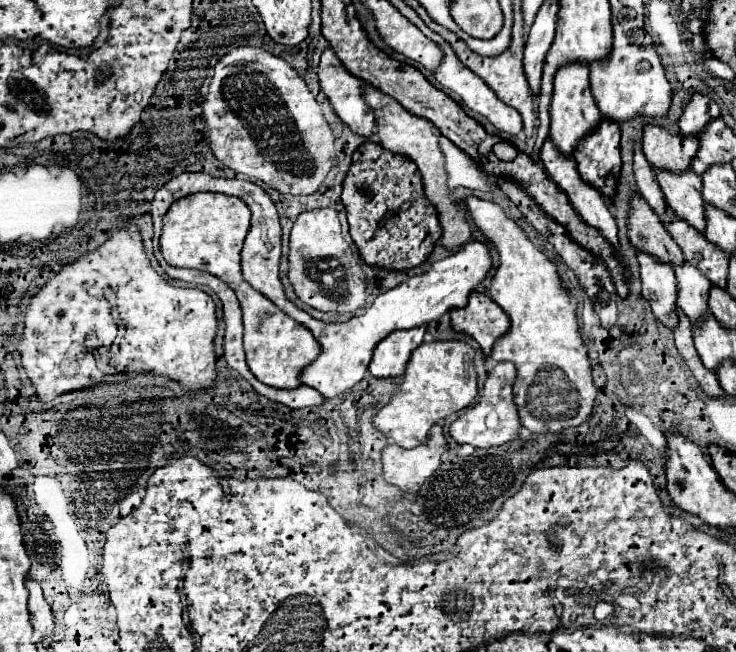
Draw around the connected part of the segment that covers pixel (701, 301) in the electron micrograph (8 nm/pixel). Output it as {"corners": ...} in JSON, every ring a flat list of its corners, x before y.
{"corners":[[687,262,675,268,675,276,679,286,677,306,687,314,687,318,691,320,691,326,697,328,709,316,707,300,709,300,711,282,695,266]]}

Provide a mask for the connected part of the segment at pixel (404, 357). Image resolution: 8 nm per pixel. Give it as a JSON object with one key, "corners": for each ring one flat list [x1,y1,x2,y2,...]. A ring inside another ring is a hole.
{"corners":[[425,326,415,330,397,330,395,334,389,334,373,350,373,360,369,364,371,374,383,380,401,378,411,352,423,342,423,334,425,334]]}

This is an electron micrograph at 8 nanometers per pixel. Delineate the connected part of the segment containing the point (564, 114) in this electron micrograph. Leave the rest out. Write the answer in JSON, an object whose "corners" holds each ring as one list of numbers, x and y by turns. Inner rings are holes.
{"corners":[[571,64,571,66,563,66,557,70,549,112,551,112,551,136,549,138,563,156,571,156,575,146,587,134,591,134,601,122,599,108,595,106,595,100,591,98,591,90,589,90,589,66]]}

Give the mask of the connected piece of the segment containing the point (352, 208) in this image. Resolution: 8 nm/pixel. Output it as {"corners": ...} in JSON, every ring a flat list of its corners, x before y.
{"corners":[[365,142,355,150,341,200,347,210,351,238,369,266,397,272,411,270,429,258,441,236,437,210,423,194,417,166,407,156,393,154,377,142]]}

